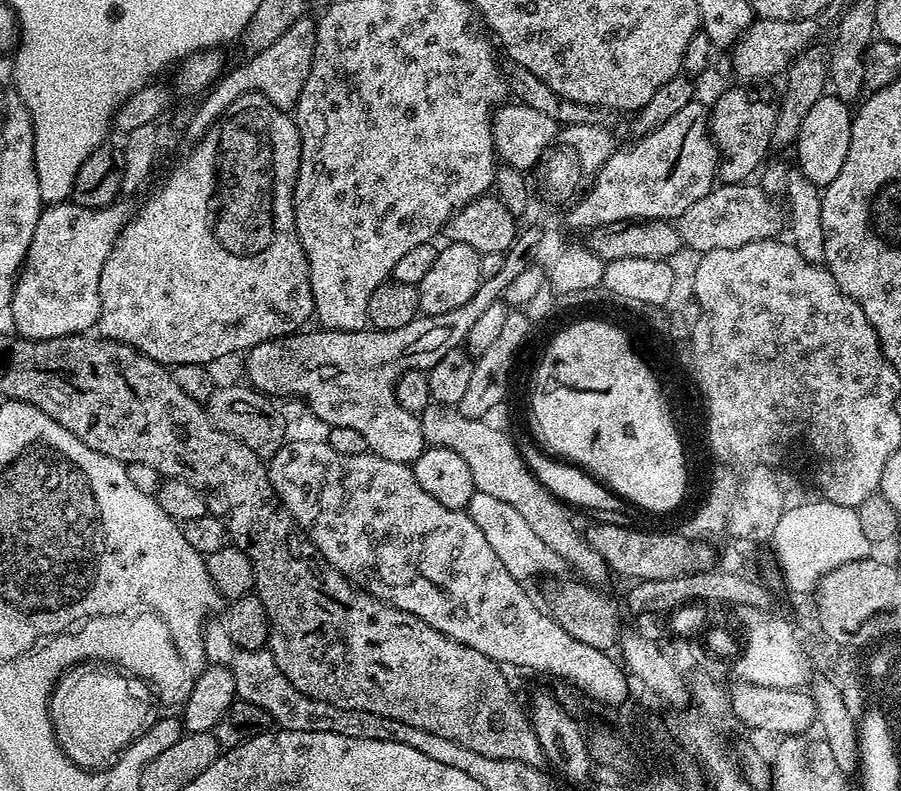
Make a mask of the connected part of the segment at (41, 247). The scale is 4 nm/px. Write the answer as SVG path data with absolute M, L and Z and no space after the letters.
M67 200L41 211L9 304L8 314L19 337L49 340L84 334L95 327L101 312L102 268L122 227L117 206L88 208Z

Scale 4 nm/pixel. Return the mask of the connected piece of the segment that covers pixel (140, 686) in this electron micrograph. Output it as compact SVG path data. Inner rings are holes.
M81 662L67 669L48 699L48 717L60 749L79 768L107 769L129 744L153 727L153 697L150 692L148 697L147 691L145 681L133 678L112 662Z

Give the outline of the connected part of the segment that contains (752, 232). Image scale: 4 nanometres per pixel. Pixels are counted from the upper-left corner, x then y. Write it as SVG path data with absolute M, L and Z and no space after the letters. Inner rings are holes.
M752 182L742 184L721 183L713 187L706 198L698 198L694 206L688 207L674 221L680 243L685 249L693 248L696 254L710 250L732 250L750 242L771 240L780 228L780 212L772 206L773 197Z

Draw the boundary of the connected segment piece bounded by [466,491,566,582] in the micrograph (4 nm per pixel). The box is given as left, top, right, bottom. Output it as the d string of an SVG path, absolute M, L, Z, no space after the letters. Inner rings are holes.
M480 491L474 493L470 498L466 509L468 516L482 530L488 545L494 549L494 554L498 554L498 559L502 561L502 566L510 570L510 574L518 581L527 581L527 576L532 576L535 572L560 572L566 568L565 560L562 559L554 550L550 550L533 528L514 510L514 506L507 505L492 498L489 494Z

